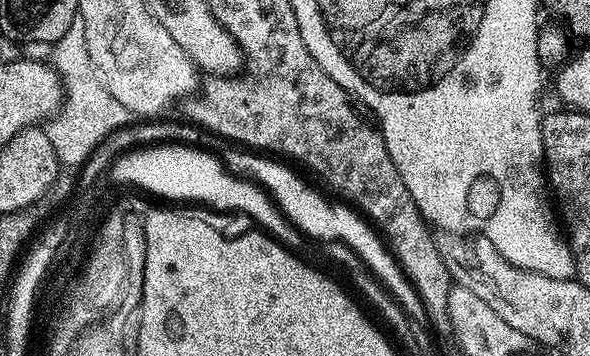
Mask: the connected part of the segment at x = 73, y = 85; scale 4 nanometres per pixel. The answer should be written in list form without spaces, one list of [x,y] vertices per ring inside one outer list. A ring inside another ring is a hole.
[[[78,19],[64,31],[60,40],[52,46],[54,58],[52,64],[58,76],[62,78],[62,108],[45,122],[48,143],[52,143],[52,151],[56,151],[59,166],[85,166],[86,160],[96,151],[98,144],[112,131],[131,124],[132,114],[119,100],[114,99],[112,92],[102,81],[101,75],[94,69],[85,46],[84,27]]]

